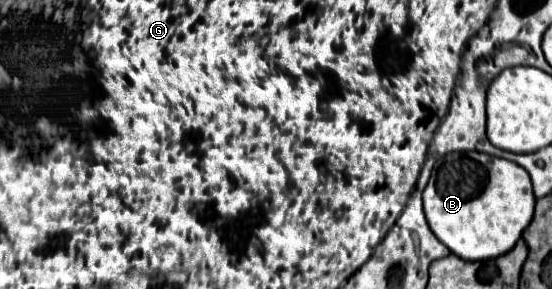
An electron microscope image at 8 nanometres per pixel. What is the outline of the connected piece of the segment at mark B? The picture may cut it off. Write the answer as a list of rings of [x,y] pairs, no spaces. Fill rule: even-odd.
[[[479,151],[439,157],[423,189],[423,211],[435,237],[465,261],[481,261],[507,253],[531,223],[535,195],[529,173],[507,159]]]

